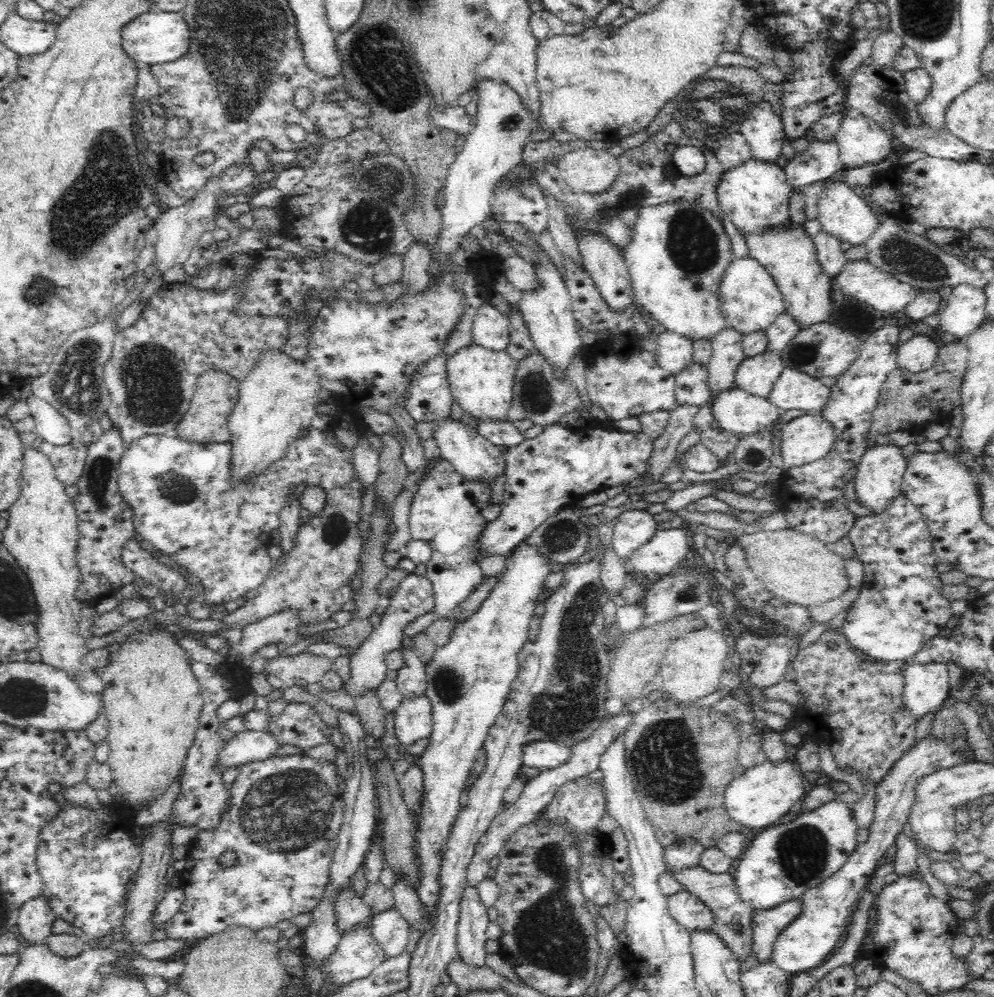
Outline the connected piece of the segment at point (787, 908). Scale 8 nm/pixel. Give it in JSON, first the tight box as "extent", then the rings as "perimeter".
{"extent":[752,899,801,964],"perimeter":[[[799,899],[753,912],[752,950],[759,964],[772,962],[773,946],[780,931],[801,911]]]}

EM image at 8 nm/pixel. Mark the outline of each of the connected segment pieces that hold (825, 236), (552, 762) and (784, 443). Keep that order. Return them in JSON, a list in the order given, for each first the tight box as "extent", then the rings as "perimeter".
[{"extent":[813,230,847,278],"perimeter":[[[821,230],[813,237],[813,243],[815,244],[816,256],[818,261],[820,261],[820,265],[822,265],[822,269],[830,277],[835,278],[847,262],[840,245],[840,239]]]},{"extent":[521,741,570,770],"perimeter":[[[532,741],[522,747],[521,761],[524,766],[552,770],[568,760],[570,749],[559,742]]]},{"extent":[779,412,835,467],"perimeter":[[[807,412],[786,422],[779,437],[786,467],[804,466],[820,460],[835,443],[833,426],[818,412]]]}]

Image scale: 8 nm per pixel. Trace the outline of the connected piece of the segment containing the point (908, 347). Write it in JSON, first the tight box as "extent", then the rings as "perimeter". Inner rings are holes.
{"extent":[897,335,940,373],"perimeter":[[[927,335],[914,336],[901,343],[897,350],[897,368],[911,373],[929,369],[938,354],[940,346]]]}

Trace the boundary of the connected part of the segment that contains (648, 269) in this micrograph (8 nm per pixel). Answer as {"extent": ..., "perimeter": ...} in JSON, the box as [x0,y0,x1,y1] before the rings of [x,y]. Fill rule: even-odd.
{"extent":[623,201,734,341],"perimeter":[[[694,201],[665,202],[654,206],[643,206],[638,210],[629,243],[623,248],[625,265],[629,270],[634,288],[634,304],[644,315],[649,315],[666,328],[691,341],[712,340],[727,326],[719,299],[719,284],[727,266],[734,259],[730,237],[722,222],[712,212]]]}

